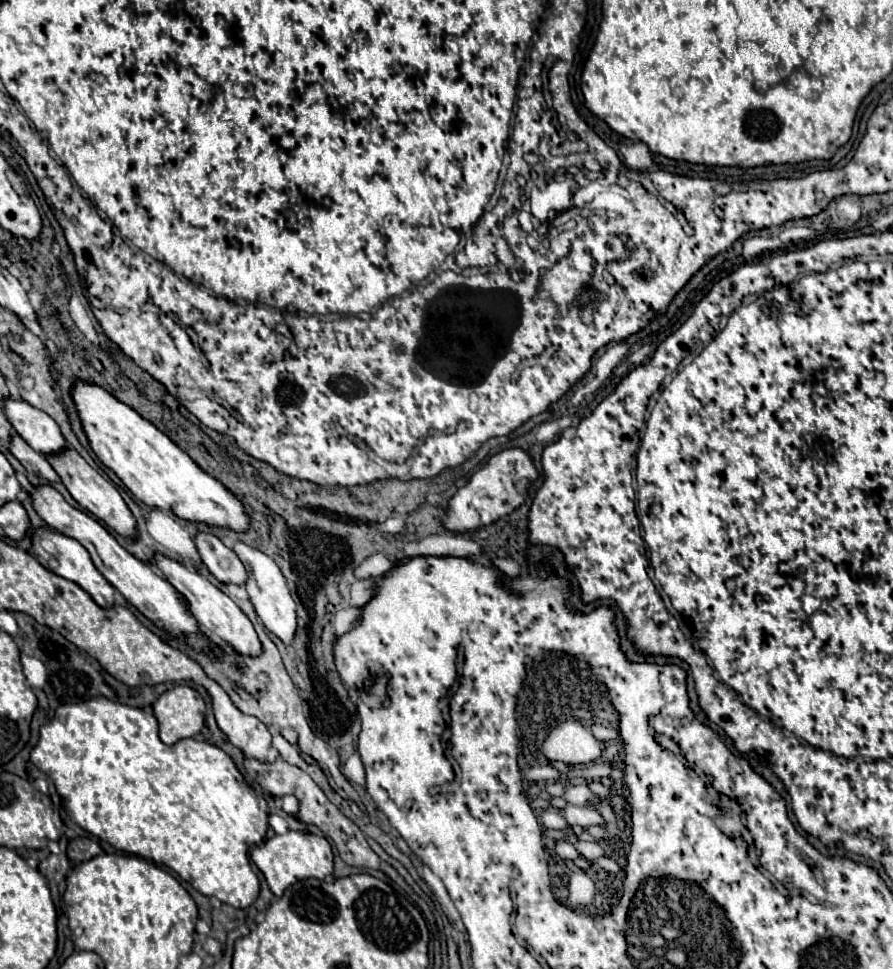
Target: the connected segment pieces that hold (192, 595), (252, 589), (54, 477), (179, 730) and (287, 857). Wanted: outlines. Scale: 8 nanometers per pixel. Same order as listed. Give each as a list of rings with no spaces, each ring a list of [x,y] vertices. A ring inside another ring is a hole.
[[[155,555],[155,565],[165,575],[165,579],[187,599],[189,611],[199,621],[203,631],[223,637],[225,641],[235,645],[235,649],[241,655],[249,655],[249,657],[259,657],[261,655],[261,641],[259,641],[259,637],[257,637],[257,633],[253,629],[253,623],[247,619],[247,615],[219,587],[211,585],[193,567],[189,567],[185,563],[177,563],[177,561],[167,559],[163,555]]]
[[[235,543],[235,553],[249,573],[249,581],[247,581],[245,589],[251,597],[251,603],[253,603],[259,619],[265,623],[265,627],[275,637],[279,637],[285,645],[291,645],[295,639],[295,631],[297,631],[297,613],[295,613],[295,603],[293,603],[293,597],[287,589],[287,583],[285,583],[281,569],[277,567],[277,563],[271,557],[267,557],[265,553],[261,553],[245,543]]]
[[[13,433],[13,439],[9,443],[9,451],[19,459],[19,463],[33,475],[43,477],[49,483],[59,483],[59,475],[55,473],[55,469],[49,465],[49,461],[39,455],[37,451],[33,451],[17,433]]]
[[[179,685],[179,687],[173,687],[173,689],[165,691],[153,703],[153,715],[155,715],[157,723],[159,723],[159,739],[165,745],[173,745],[179,739],[195,737],[199,733],[199,729],[205,723],[205,701],[195,689],[191,689],[187,685]]]
[[[287,831],[283,835],[275,835],[269,841],[265,841],[261,847],[255,847],[251,851],[251,859],[265,875],[269,889],[277,897],[281,897],[283,891],[297,881],[309,877],[325,879],[333,875],[333,849],[329,841],[323,835],[315,835],[309,831]]]

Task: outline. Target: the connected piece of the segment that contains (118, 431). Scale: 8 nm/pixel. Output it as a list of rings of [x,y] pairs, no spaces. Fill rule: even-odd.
[[[79,381],[73,387],[73,401],[95,455],[105,467],[115,471],[115,475],[139,501],[155,509],[171,511],[185,521],[221,527],[235,533],[245,533],[249,529],[251,517],[247,515],[243,503],[213,475],[205,473],[153,423],[143,419],[125,403],[117,401],[105,389],[85,381]]]

